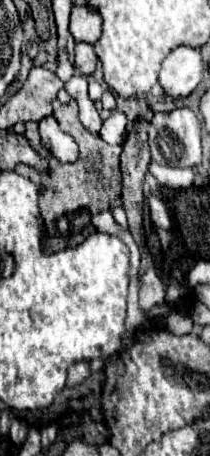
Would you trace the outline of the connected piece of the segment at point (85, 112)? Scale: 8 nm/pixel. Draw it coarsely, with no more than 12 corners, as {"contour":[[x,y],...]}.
{"contour":[[67,89],[79,103],[79,119],[89,133],[101,129],[99,117],[87,89]]}

